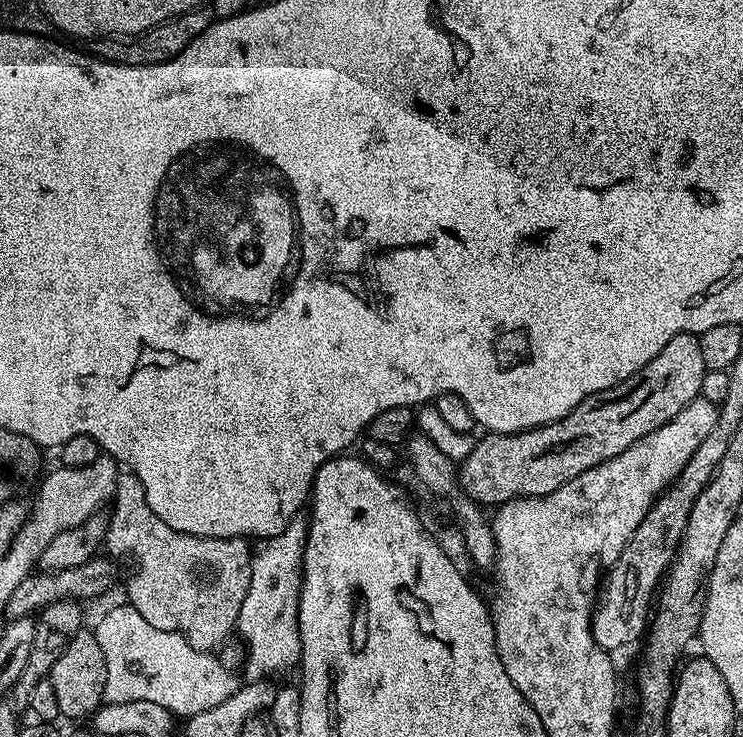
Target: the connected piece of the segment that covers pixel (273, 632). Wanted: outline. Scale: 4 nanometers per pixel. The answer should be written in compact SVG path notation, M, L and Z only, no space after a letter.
M298 514L282 530L282 534L269 536L255 545L250 566L250 586L246 590L246 598L242 602L242 610L238 614L236 632L244 639L248 647L248 661L244 664L244 672L249 681L261 678L272 678L275 672L297 663L300 658L300 631L298 630L298 598L300 597L300 560L304 557L304 543L308 537L308 521Z

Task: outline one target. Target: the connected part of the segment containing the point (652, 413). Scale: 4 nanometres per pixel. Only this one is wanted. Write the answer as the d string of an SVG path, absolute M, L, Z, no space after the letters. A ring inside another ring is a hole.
M694 332L678 334L670 338L670 342L666 342L658 358L642 366L642 370L638 370L621 384L615 384L610 390L586 397L566 418L541 428L531 428L525 432L511 432L510 434L493 432L484 434L484 437L481 435L477 439L474 450L459 465L459 487L464 494L481 506L488 506L488 504L499 506L508 500L516 500L520 496L549 496L551 492L558 490L558 486L622 454L622 450L634 446L638 438L670 422L670 418L674 418L678 410L682 410L688 403L700 396L705 371L699 335Z

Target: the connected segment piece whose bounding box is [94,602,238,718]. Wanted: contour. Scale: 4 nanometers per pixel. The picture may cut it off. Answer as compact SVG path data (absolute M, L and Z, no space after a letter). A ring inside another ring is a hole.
M127 602L110 609L94 625L94 631L106 658L104 699L109 704L154 702L166 706L177 718L187 718L218 706L218 702L226 702L237 691L235 678L220 669L213 653L194 650L180 632L150 626Z

